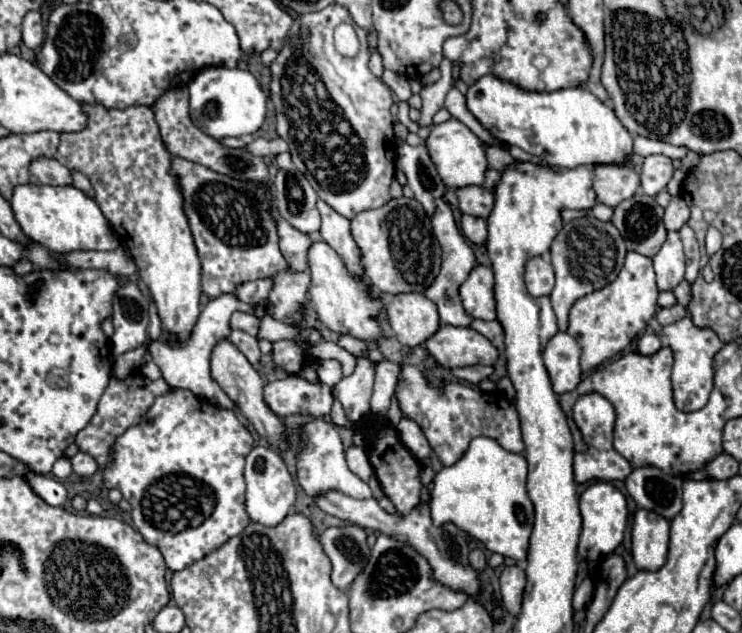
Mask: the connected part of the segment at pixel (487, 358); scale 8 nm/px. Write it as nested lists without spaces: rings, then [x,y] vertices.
[[[441,325],[441,329],[425,343],[427,353],[433,357],[435,365],[443,369],[455,369],[455,367],[471,367],[471,365],[493,365],[499,357],[497,349],[491,345],[489,339],[481,337],[481,333],[469,329],[469,327],[453,327],[453,325]]]

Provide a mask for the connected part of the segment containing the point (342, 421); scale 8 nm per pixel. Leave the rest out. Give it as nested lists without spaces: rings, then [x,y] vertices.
[[[335,401],[335,405],[333,405],[333,409],[331,409],[331,421],[333,421],[335,425],[339,425],[339,427],[349,427],[349,421],[347,421],[347,417],[345,417],[345,413],[343,413],[343,407],[341,407],[341,403],[337,403],[337,401]]]

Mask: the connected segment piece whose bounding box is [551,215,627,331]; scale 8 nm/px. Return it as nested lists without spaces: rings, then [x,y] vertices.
[[[581,217],[573,219],[563,225],[559,235],[551,245],[551,263],[555,269],[555,287],[551,291],[551,305],[559,319],[559,331],[567,331],[567,315],[573,303],[587,293],[593,293],[611,281],[615,281],[623,259],[625,259],[625,243],[619,231],[613,227],[611,221],[603,223],[595,217]]]

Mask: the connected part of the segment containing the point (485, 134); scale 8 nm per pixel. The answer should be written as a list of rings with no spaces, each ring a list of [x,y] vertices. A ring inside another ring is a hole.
[[[451,87],[451,91],[447,93],[447,99],[445,99],[445,109],[451,113],[453,119],[457,121],[463,121],[481,141],[485,141],[487,145],[493,145],[493,147],[503,147],[503,143],[499,139],[495,139],[487,129],[481,127],[481,123],[467,111],[467,105],[465,105],[465,97],[455,89]]]

